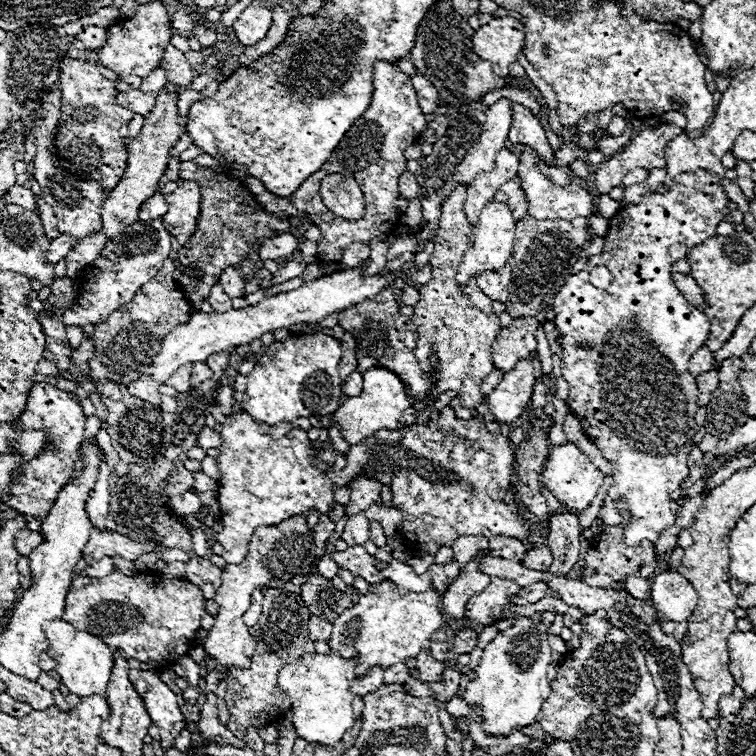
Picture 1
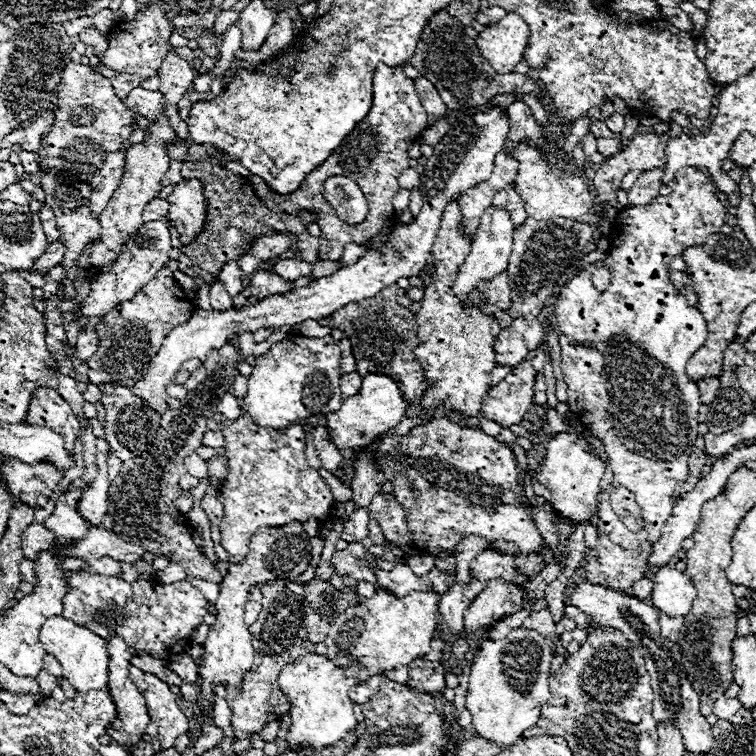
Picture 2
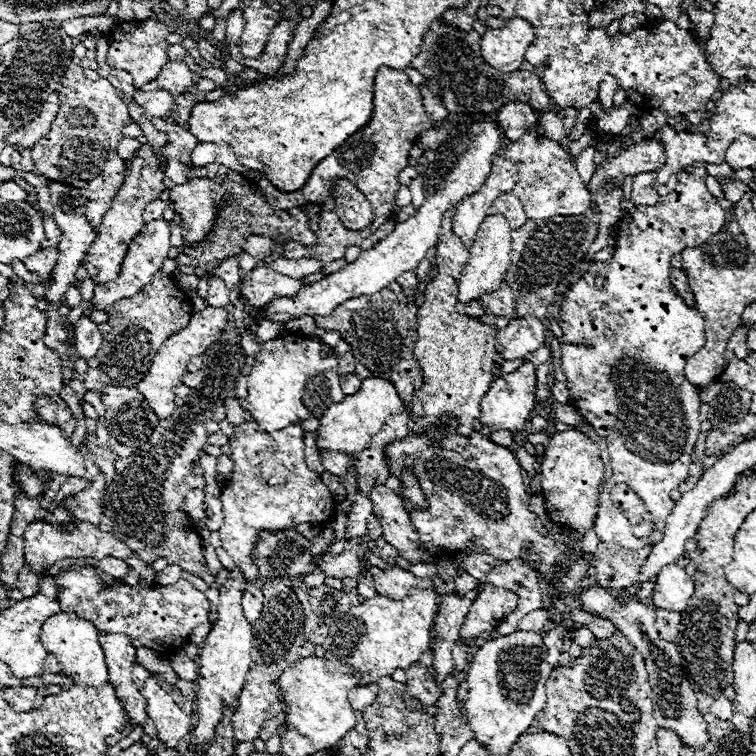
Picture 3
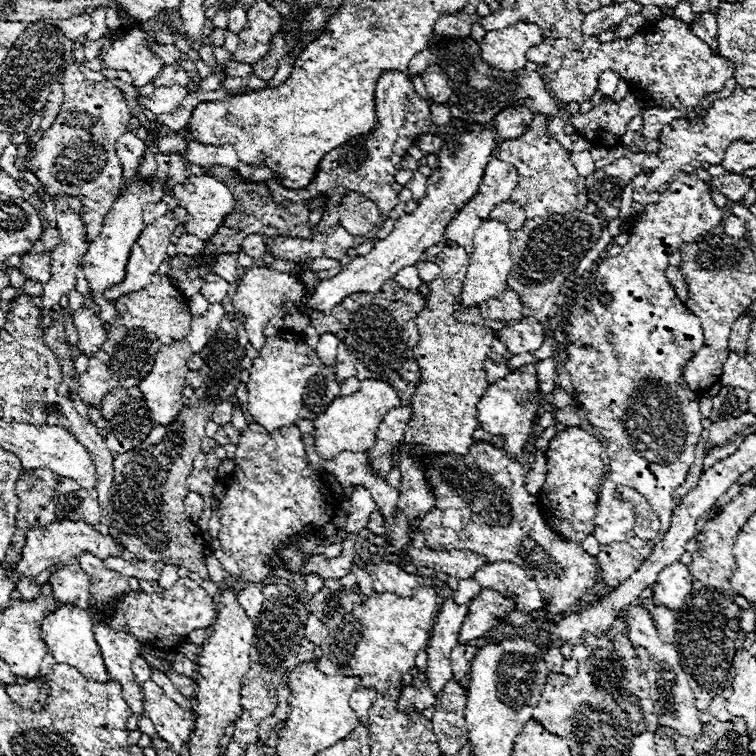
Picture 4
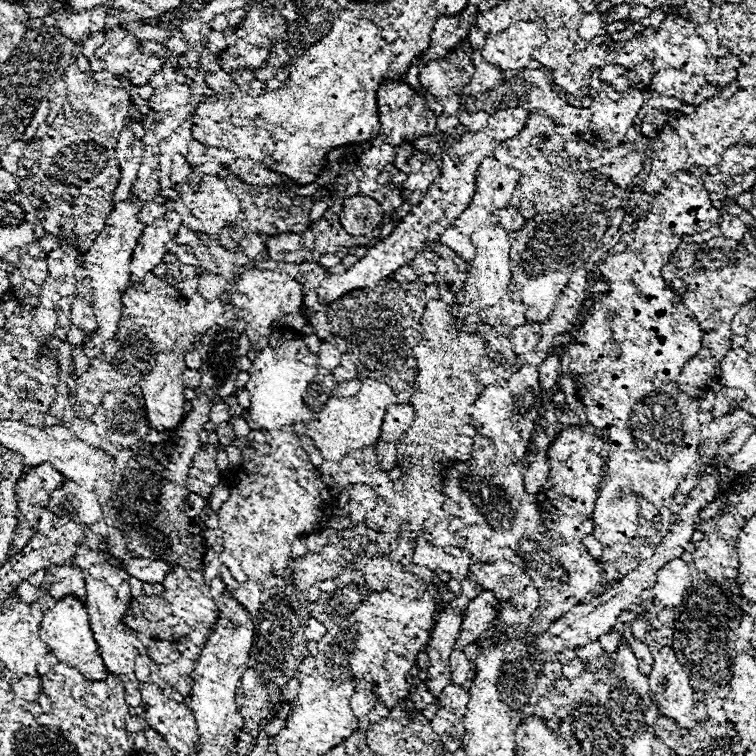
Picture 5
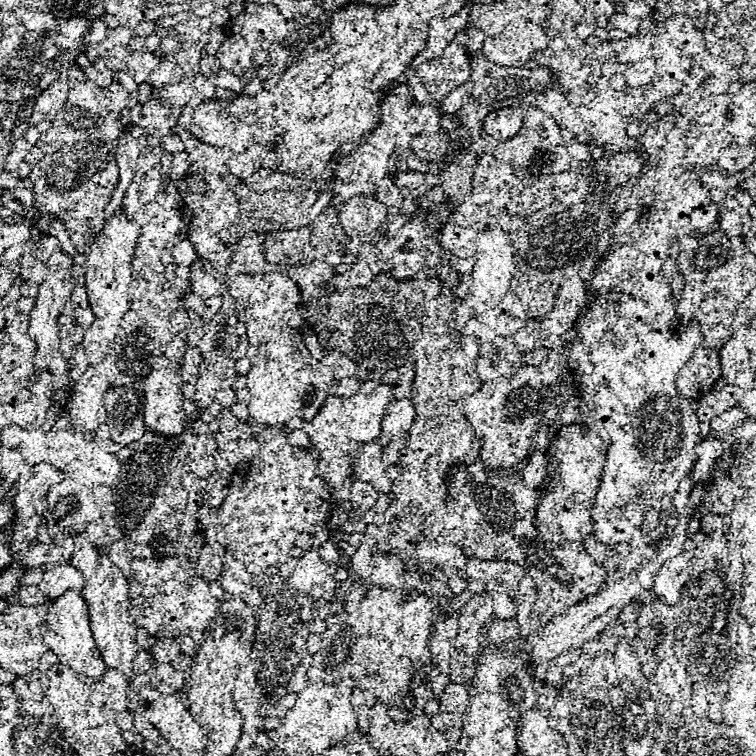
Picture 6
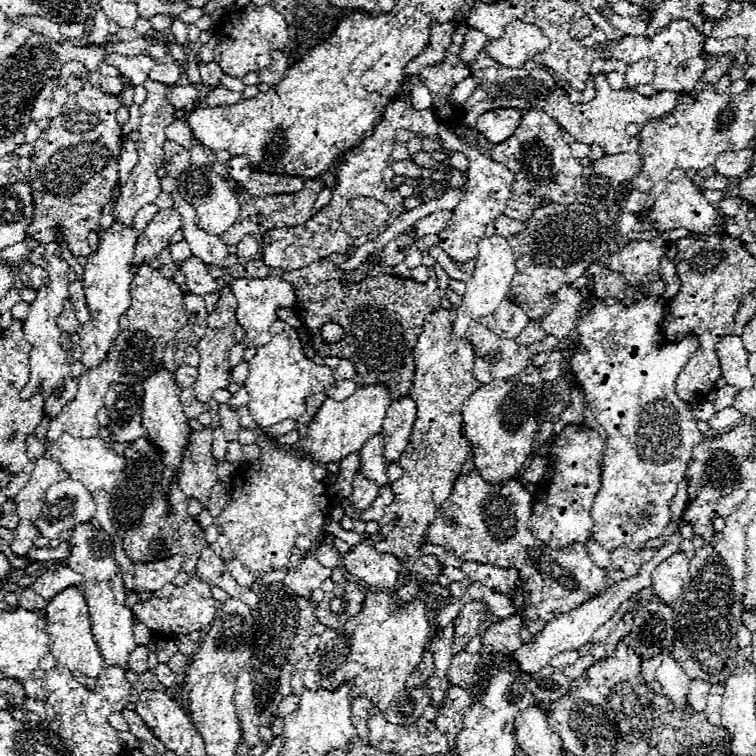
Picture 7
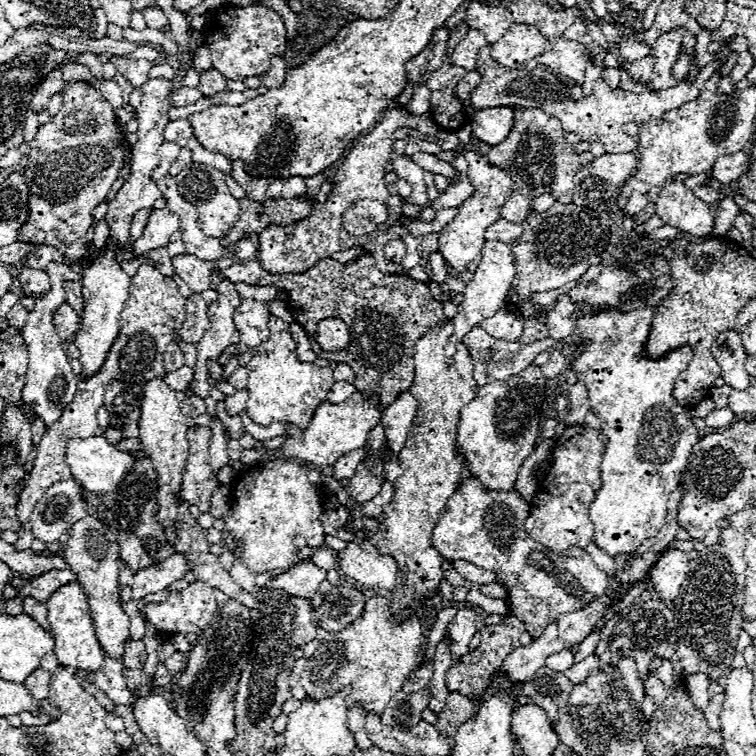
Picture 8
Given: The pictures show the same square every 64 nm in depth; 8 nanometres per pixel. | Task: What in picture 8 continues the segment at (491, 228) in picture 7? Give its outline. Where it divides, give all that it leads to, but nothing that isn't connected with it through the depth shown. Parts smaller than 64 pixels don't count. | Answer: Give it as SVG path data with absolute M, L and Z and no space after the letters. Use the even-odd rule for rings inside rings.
M498 220L496 224L488 227L485 233L486 240L504 240L506 244L512 244L516 238L520 238L522 234L522 226L520 224L512 224L508 220Z

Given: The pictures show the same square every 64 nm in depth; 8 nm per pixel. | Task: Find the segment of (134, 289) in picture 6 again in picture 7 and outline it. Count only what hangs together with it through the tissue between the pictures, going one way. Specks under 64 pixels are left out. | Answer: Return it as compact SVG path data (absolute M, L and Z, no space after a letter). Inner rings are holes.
M140 264L138 272L134 274L134 280L130 284L132 302L128 306L128 312L120 316L120 332L108 350L104 362L84 374L78 376L78 392L76 398L70 400L58 418L50 420L46 440L48 446L52 440L58 440L62 432L76 436L76 438L88 438L98 434L98 420L96 414L102 408L102 398L106 388L112 382L144 382L148 376L152 376L160 364L166 350L166 344L176 336L176 332L186 324L188 314L184 312L184 294L180 292L178 284L164 278L158 268L152 268L148 264Z

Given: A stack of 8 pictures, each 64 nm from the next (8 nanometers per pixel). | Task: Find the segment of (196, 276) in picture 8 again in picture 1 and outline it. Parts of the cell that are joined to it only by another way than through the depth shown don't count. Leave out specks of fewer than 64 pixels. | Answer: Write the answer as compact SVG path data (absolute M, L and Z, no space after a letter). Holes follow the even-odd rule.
M214 284L212 290L210 290L210 296L208 296L208 302L212 304L212 308L216 312L228 312L232 308L232 298L222 290L220 284Z

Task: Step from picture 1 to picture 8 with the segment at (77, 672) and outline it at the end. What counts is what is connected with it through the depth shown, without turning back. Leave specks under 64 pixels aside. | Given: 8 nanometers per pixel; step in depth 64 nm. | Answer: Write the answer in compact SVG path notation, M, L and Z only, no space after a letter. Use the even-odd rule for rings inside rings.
M70 582L60 586L46 602L46 610L48 610L48 622L54 634L54 654L58 658L58 662L62 666L72 666L72 668L80 668L80 670L92 670L96 672L102 662L104 662L104 650L100 646L100 642L96 640L96 632L94 632L94 622L88 610L88 600L86 594L82 590L82 586L78 582Z

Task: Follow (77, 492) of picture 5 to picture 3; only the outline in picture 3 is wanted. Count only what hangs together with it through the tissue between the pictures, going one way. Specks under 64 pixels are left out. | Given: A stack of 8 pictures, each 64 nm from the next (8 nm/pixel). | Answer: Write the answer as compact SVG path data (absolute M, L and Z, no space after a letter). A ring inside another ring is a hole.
M92 484L90 488L84 488L78 494L72 494L64 500L64 508L76 516L76 520L86 520L90 524L100 524L102 518L102 494L104 484Z

